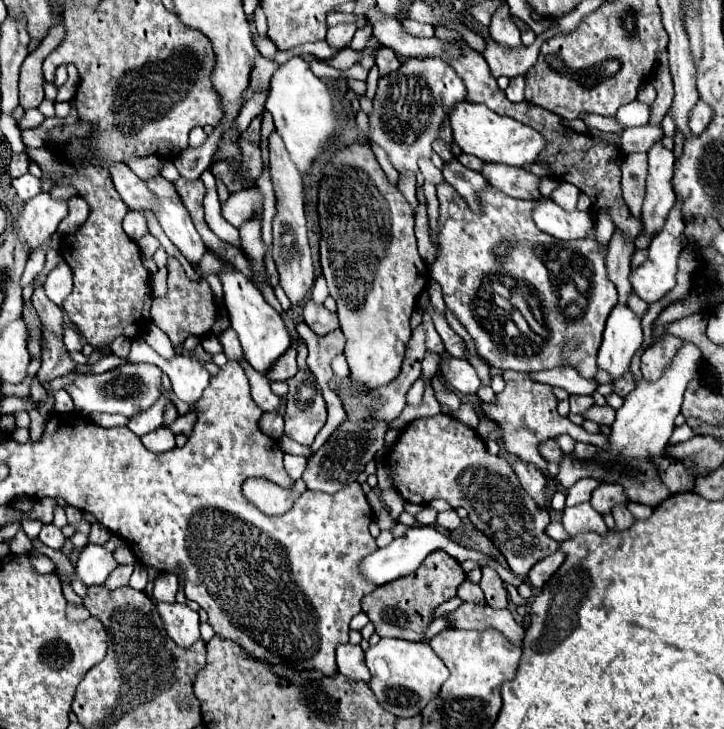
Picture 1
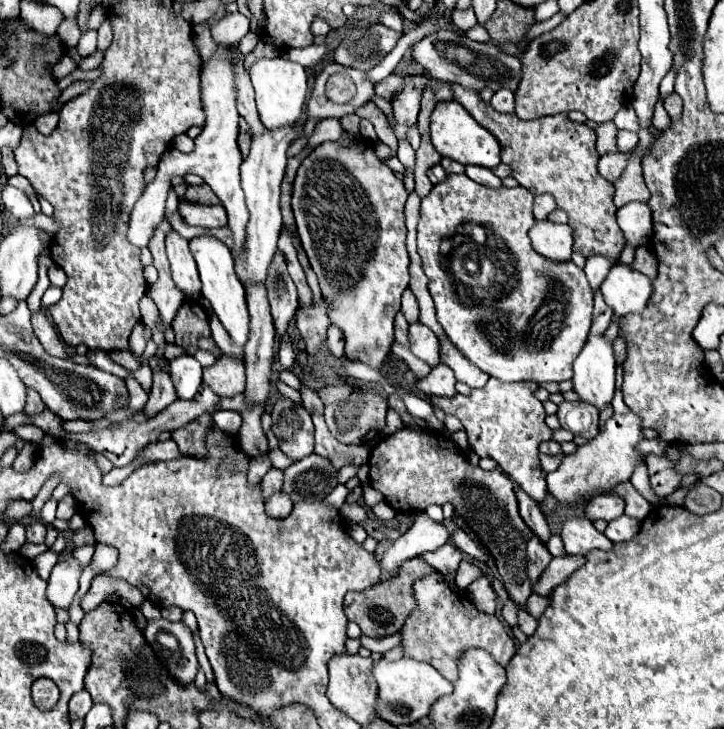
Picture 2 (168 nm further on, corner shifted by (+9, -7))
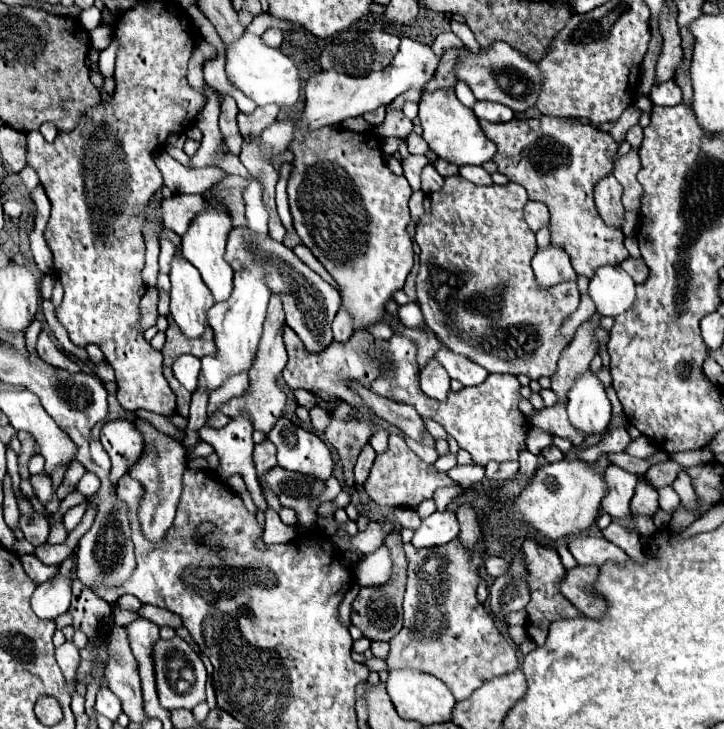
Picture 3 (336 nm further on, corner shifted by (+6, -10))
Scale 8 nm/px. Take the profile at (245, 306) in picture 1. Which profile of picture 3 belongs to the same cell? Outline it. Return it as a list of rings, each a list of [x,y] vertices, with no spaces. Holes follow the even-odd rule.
[[[209,200],[205,202],[207,210],[201,216],[197,216],[197,220],[193,220],[189,232],[185,232],[185,236],[181,238],[181,254],[201,272],[203,282],[213,292],[215,302],[225,302],[233,292],[233,268],[225,260],[225,240],[233,226],[229,214],[225,214],[223,208],[217,208],[217,204],[209,204]]]

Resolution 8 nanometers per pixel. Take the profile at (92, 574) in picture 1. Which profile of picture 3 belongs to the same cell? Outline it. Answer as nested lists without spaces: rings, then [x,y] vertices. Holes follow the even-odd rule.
[[[59,572],[47,582],[39,584],[31,596],[31,608],[39,618],[55,620],[71,606],[71,580]]]

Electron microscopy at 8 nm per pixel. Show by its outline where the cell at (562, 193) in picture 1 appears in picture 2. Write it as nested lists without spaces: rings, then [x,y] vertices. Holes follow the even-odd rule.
[[[538,195],[538,197],[534,199],[532,215],[534,215],[536,221],[540,221],[540,219],[546,219],[546,215],[548,215],[550,211],[554,211],[554,209],[556,209],[556,201],[554,201],[552,195]]]

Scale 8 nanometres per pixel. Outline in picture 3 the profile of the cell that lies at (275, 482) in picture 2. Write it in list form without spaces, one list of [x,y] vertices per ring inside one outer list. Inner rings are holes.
[[[267,506],[267,510],[265,510],[265,542],[277,544],[277,542],[289,542],[295,538],[297,538],[297,528],[283,524],[279,514]]]

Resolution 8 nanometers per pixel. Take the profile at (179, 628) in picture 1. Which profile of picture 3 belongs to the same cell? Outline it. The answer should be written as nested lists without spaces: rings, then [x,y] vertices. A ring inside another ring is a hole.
[[[175,636],[171,640],[157,640],[157,644],[153,646],[153,664],[155,664],[155,678],[157,678],[157,694],[163,708],[193,710],[199,702],[205,700],[207,670],[201,658],[181,636]]]

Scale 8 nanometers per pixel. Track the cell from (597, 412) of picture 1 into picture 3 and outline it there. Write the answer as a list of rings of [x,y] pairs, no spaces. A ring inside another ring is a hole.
[[[557,404],[557,406],[553,406],[553,408],[545,408],[545,410],[535,412],[531,424],[533,424],[533,426],[539,426],[541,430],[547,430],[547,432],[553,434],[553,436],[567,438],[567,440],[571,440],[575,446],[583,446],[583,444],[585,444],[585,434],[583,434],[581,430],[577,430],[577,428],[569,422],[567,406],[565,406],[565,404]]]

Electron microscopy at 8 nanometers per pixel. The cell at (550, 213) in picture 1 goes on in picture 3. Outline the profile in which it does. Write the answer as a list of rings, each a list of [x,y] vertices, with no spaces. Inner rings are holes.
[[[555,244],[537,248],[537,254],[533,256],[533,272],[537,276],[537,282],[543,284],[543,288],[577,278],[567,252]]]

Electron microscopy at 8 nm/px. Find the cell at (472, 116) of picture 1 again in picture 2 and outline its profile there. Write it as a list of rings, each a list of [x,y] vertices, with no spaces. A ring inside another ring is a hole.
[[[442,101],[434,107],[434,115],[430,115],[430,141],[442,157],[450,157],[462,165],[482,165],[492,169],[500,163],[500,143],[496,137],[478,125],[458,101]]]

